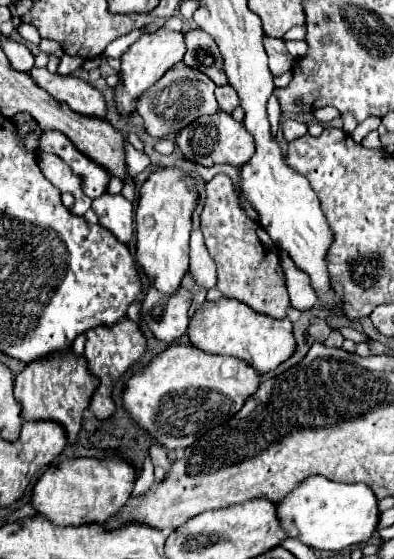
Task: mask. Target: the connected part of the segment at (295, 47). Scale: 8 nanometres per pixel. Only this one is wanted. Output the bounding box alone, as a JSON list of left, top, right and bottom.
[285,40,307,58]

